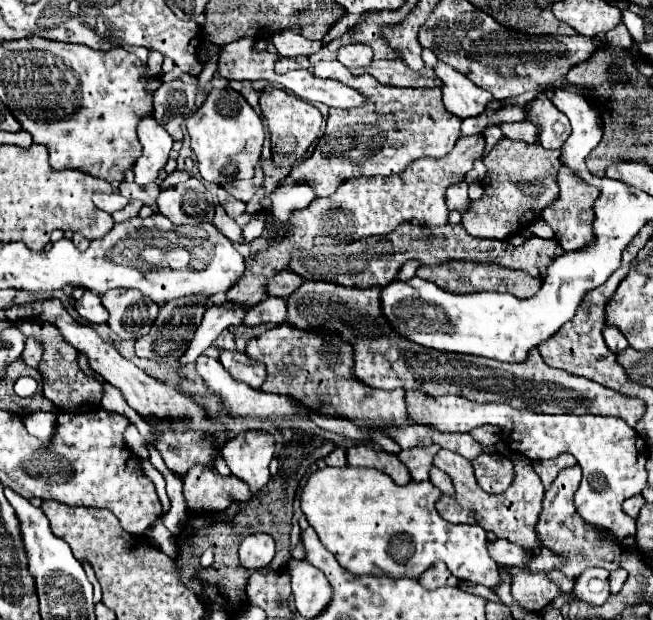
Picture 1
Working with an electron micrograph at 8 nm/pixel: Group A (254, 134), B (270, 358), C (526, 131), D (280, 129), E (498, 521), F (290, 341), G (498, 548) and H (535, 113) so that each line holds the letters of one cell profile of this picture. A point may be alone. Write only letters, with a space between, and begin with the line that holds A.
A
B F
C
D
E
G
H

